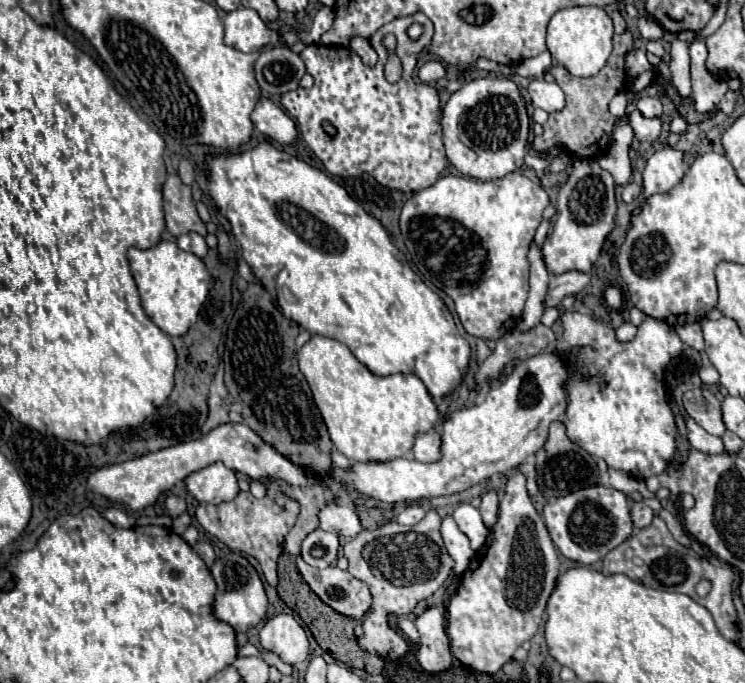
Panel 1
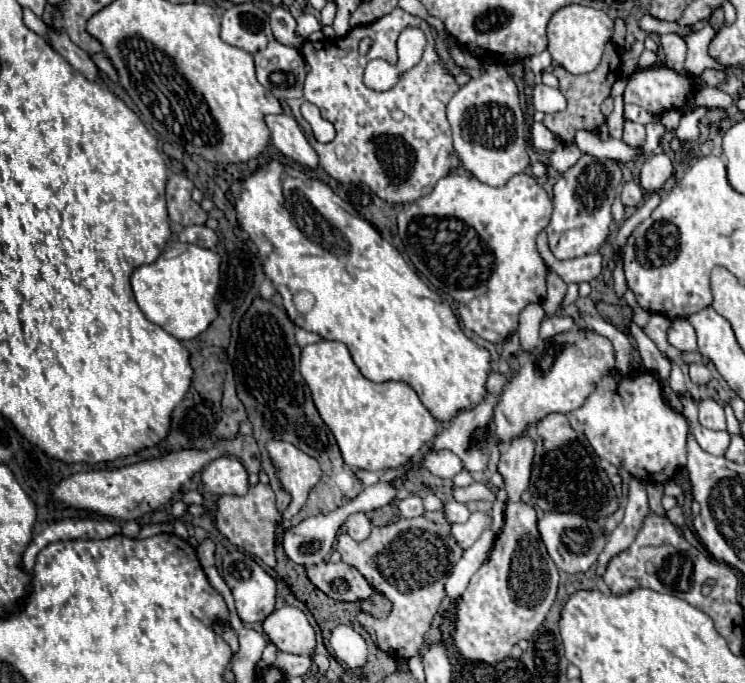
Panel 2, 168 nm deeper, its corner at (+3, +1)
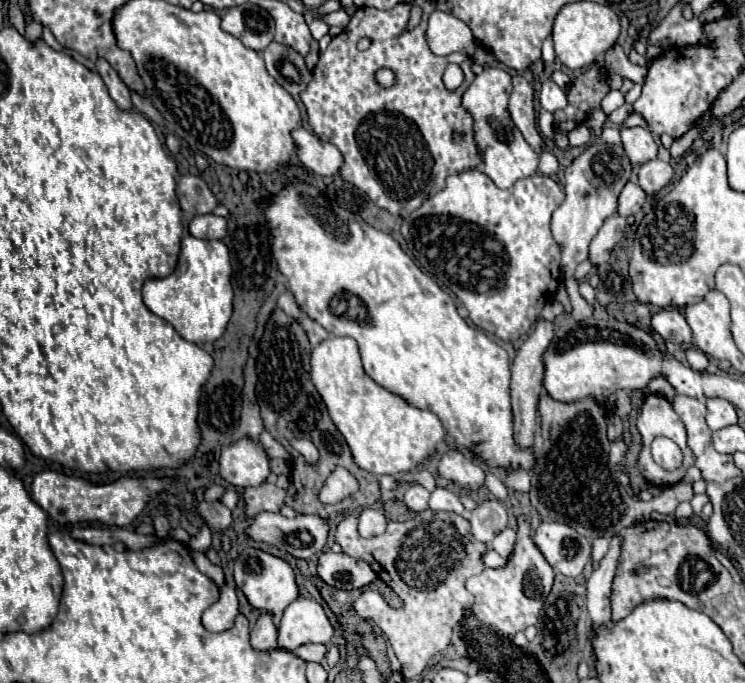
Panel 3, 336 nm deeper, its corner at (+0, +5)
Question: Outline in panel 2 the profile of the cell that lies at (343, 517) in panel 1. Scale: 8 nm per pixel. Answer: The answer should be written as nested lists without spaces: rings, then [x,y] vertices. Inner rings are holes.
[[[354,513],[352,517],[348,517],[348,521],[344,523],[344,529],[350,533],[352,539],[356,541],[364,541],[370,531],[372,531],[372,523],[368,519],[366,513]]]

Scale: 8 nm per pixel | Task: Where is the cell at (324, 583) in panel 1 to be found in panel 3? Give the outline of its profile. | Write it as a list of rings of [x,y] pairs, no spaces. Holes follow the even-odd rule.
[[[327,551],[319,557],[317,575],[327,585],[337,589],[347,589],[347,591],[361,589],[365,585],[371,585],[377,579],[369,563],[361,559],[353,559],[345,553],[333,553],[333,551]]]

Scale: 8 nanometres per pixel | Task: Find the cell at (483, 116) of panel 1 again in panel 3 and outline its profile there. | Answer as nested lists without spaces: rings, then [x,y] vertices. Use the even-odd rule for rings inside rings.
[[[487,67],[487,69],[483,69],[483,73],[479,73],[475,77],[475,81],[467,87],[467,91],[463,93],[463,99],[461,99],[461,105],[473,117],[473,133],[475,133],[477,147],[481,151],[483,173],[499,189],[507,189],[517,179],[533,175],[537,171],[537,163],[539,163],[537,153],[531,149],[531,145],[527,145],[525,137],[519,133],[519,129],[515,129],[515,123],[511,121],[511,115],[507,109],[511,89],[513,89],[513,83],[511,83],[511,75],[507,71],[497,69],[497,67]]]

